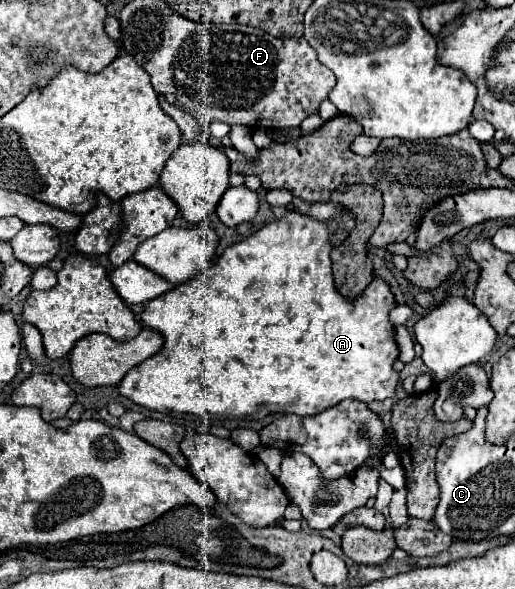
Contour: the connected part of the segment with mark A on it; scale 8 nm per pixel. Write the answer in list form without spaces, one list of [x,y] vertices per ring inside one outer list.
[[[290,211],[280,223],[274,221],[270,225],[264,225],[254,235],[246,237],[244,241],[226,247],[226,251],[216,259],[216,263],[210,267],[210,271],[202,277],[196,277],[188,283],[178,285],[176,289],[148,301],[144,313],[140,315],[142,325],[158,331],[164,337],[164,347],[154,357],[146,359],[144,363],[136,365],[132,371],[122,377],[118,383],[118,393],[130,401],[134,401],[140,407],[146,407],[150,411],[160,413],[172,413],[179,418],[198,420],[204,425],[213,425],[213,418],[226,419],[264,419],[272,415],[274,411],[282,413],[296,413],[296,415],[316,415],[324,409],[344,401],[344,399],[358,399],[358,401],[384,401],[394,395],[398,373],[392,371],[392,363],[398,357],[398,345],[394,341],[394,325],[388,319],[388,311],[396,307],[394,295],[390,293],[390,287],[386,281],[374,277],[364,297],[356,301],[346,301],[336,289],[330,269],[330,243],[328,243],[328,223],[320,223],[312,217],[300,215],[298,211]]]

